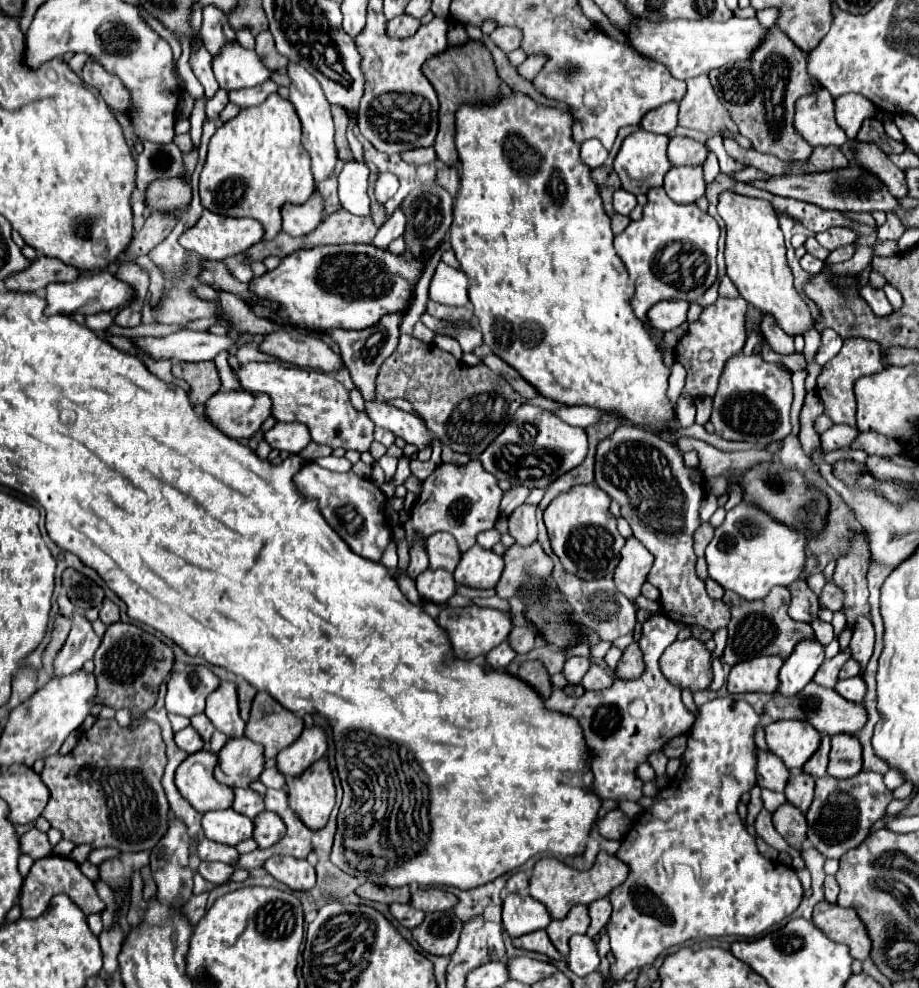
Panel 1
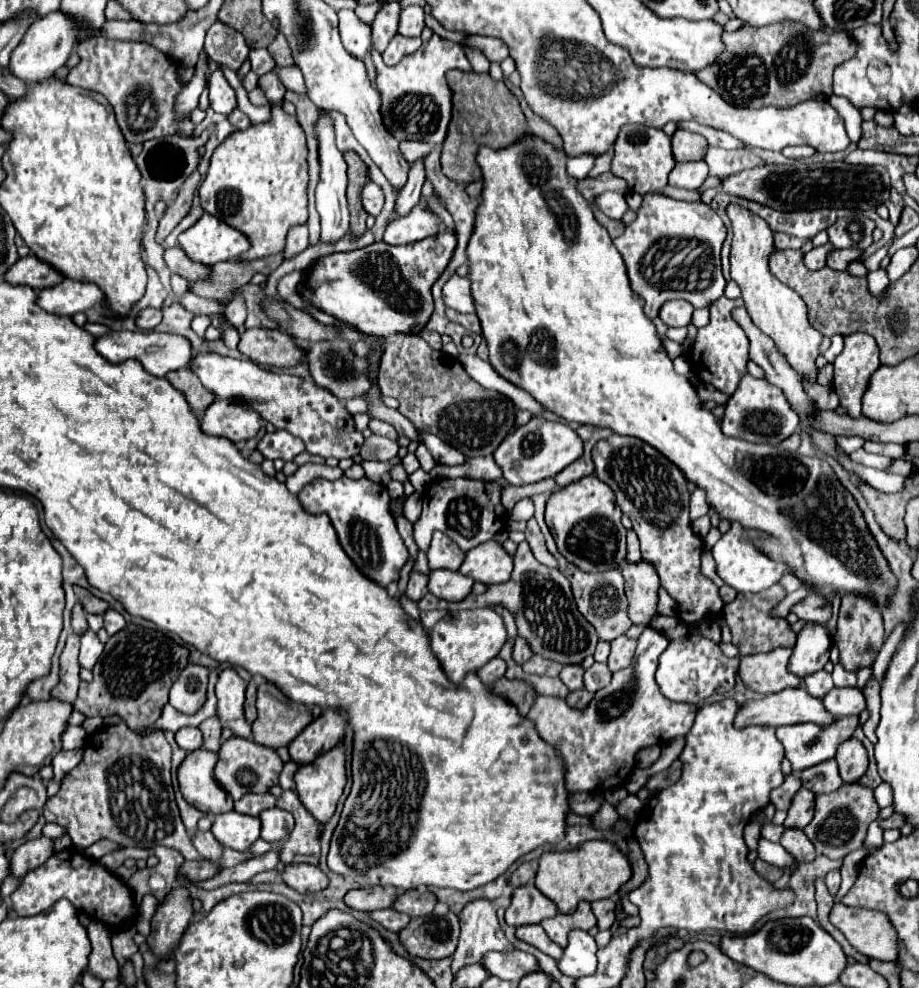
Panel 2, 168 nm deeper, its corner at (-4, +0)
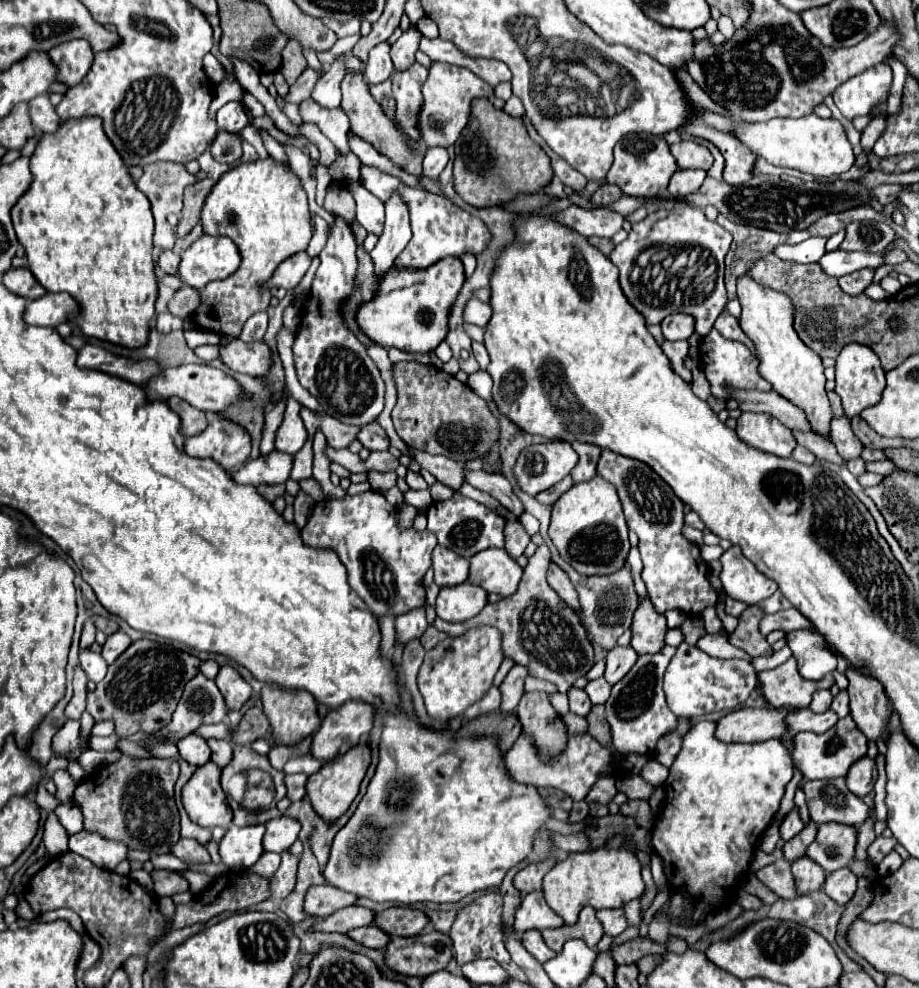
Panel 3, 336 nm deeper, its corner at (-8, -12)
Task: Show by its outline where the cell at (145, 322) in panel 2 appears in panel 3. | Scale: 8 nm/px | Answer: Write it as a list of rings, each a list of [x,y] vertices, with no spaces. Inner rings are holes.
[[[161,313],[157,317],[157,331],[159,333],[171,333],[175,329],[181,329],[183,327],[183,319],[171,315],[171,313]]]

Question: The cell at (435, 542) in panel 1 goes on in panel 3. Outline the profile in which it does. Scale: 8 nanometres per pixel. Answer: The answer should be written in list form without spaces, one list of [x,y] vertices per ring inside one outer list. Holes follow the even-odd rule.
[[[437,545],[433,549],[433,569],[435,569],[435,583],[443,585],[459,585],[467,581],[469,575],[469,559],[459,557],[447,547]]]

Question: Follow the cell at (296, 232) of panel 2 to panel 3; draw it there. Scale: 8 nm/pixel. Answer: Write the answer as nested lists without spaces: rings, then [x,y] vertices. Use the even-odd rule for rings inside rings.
[[[307,251],[295,253],[289,259],[285,259],[277,271],[273,273],[273,277],[269,279],[261,288],[271,289],[272,287],[283,287],[283,289],[293,289],[299,285],[299,281],[303,279],[305,271],[311,265],[311,257]]]

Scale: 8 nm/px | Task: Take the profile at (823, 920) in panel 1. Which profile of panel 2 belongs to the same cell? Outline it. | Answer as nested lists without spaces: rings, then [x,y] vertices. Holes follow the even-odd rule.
[[[837,903],[833,905],[829,919],[863,955],[879,961],[897,963],[899,941],[895,939],[895,927],[885,913],[853,909]]]

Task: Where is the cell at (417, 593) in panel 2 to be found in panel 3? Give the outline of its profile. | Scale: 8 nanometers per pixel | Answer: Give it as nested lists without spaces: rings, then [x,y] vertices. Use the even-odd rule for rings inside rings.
[[[411,609],[409,613],[403,613],[395,619],[395,627],[397,627],[397,639],[401,643],[407,643],[409,639],[421,637],[423,631],[427,629],[427,619],[425,619],[425,609]]]

